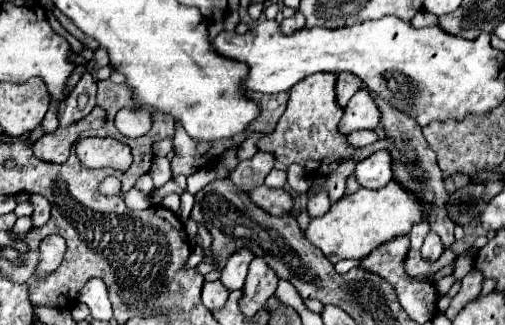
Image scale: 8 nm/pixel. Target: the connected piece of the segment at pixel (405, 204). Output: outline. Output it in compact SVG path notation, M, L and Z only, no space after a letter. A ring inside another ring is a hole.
M391 180L379 190L359 188L355 194L343 196L329 208L325 216L311 220L309 228L305 230L305 236L333 264L343 258L363 260L371 250L379 248L381 244L397 236L407 236L413 224L427 218L429 212L425 208L427 206L423 206L423 202L415 194L405 190L397 180Z

